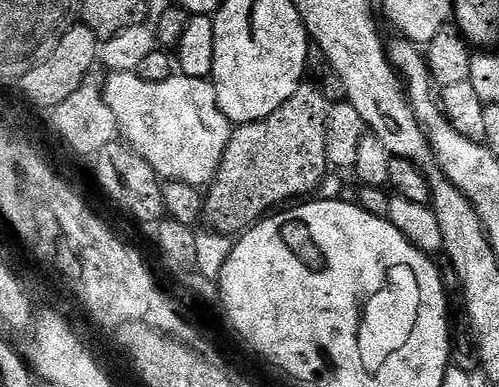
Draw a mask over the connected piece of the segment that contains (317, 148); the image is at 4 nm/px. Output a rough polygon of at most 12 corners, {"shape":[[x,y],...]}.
{"shape":[[304,83],[232,132],[205,193],[242,234],[329,173],[329,100]]}

